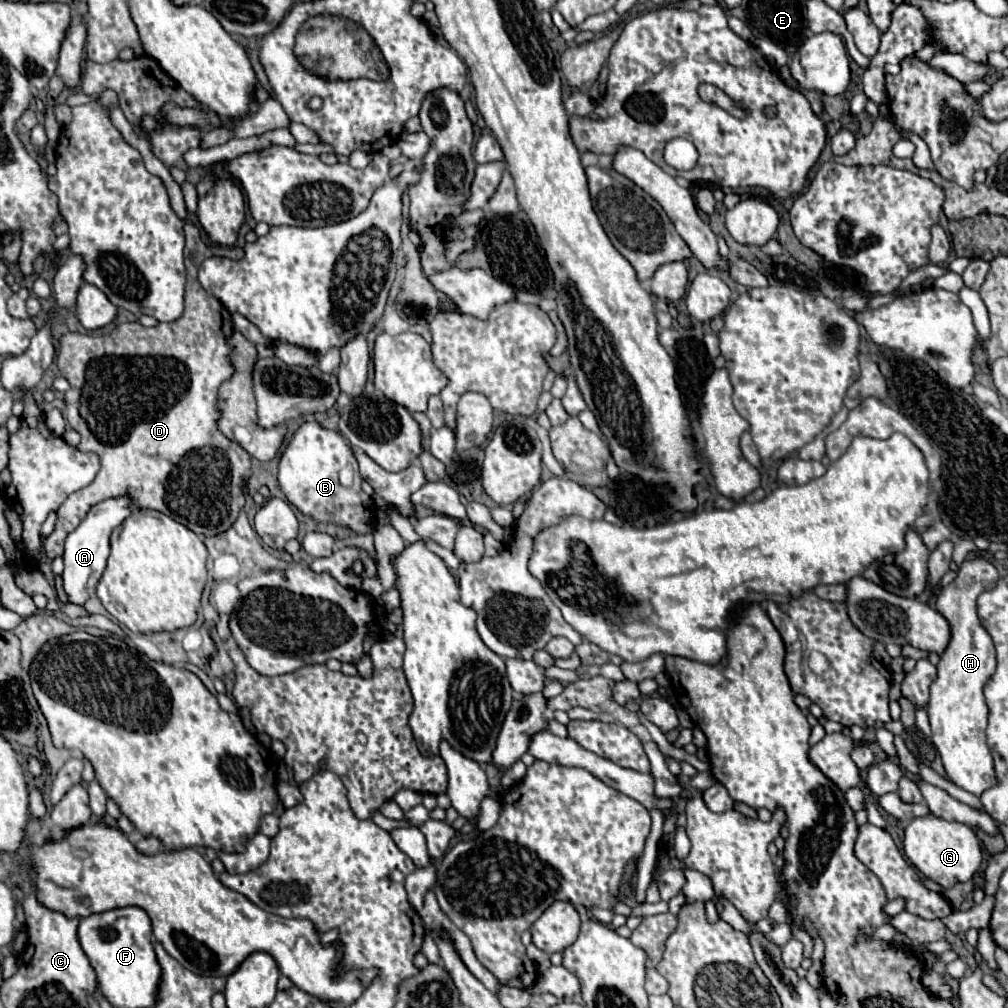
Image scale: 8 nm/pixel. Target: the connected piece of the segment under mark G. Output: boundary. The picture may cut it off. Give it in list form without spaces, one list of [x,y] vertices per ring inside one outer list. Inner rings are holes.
[[[936,815],[918,817],[906,827],[904,853],[922,875],[942,889],[950,889],[960,881],[970,881],[982,863],[982,845],[976,833],[964,823],[950,823]]]

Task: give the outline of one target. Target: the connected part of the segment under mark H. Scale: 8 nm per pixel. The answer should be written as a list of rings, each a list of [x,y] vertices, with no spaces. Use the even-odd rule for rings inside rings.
[[[986,559],[964,561],[958,569],[958,577],[942,589],[936,599],[936,609],[948,619],[952,627],[952,639],[938,663],[938,677],[930,685],[928,717],[932,725],[932,743],[942,759],[946,775],[952,783],[972,795],[982,795],[996,785],[992,755],[986,745],[986,721],[988,707],[984,701],[984,685],[996,669],[996,651],[992,639],[984,631],[976,615],[976,599],[980,593],[994,587],[1000,579],[996,567]]]

